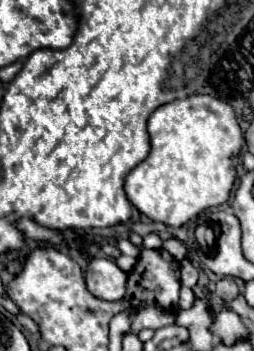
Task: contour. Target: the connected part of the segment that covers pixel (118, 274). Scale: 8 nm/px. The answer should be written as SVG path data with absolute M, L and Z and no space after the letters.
M91 259L85 281L97 299L119 301L125 297L127 273L121 271L113 259Z

